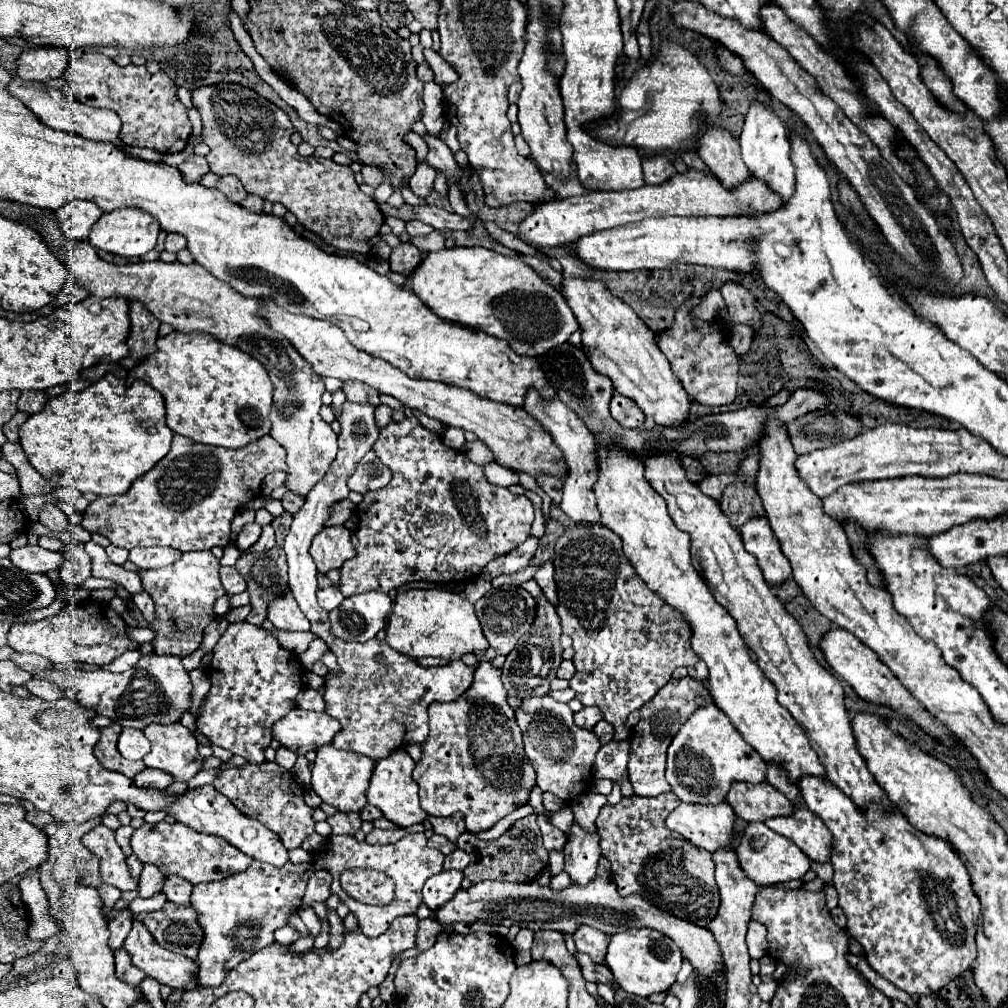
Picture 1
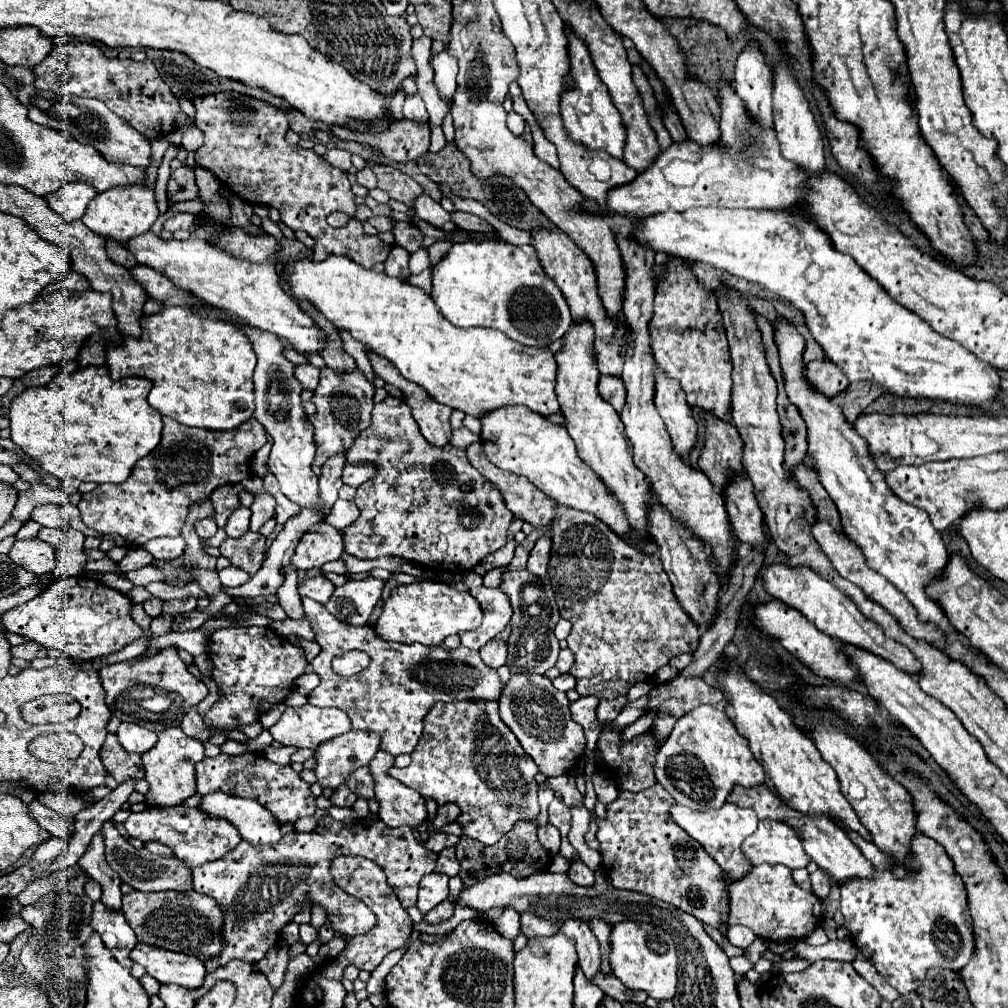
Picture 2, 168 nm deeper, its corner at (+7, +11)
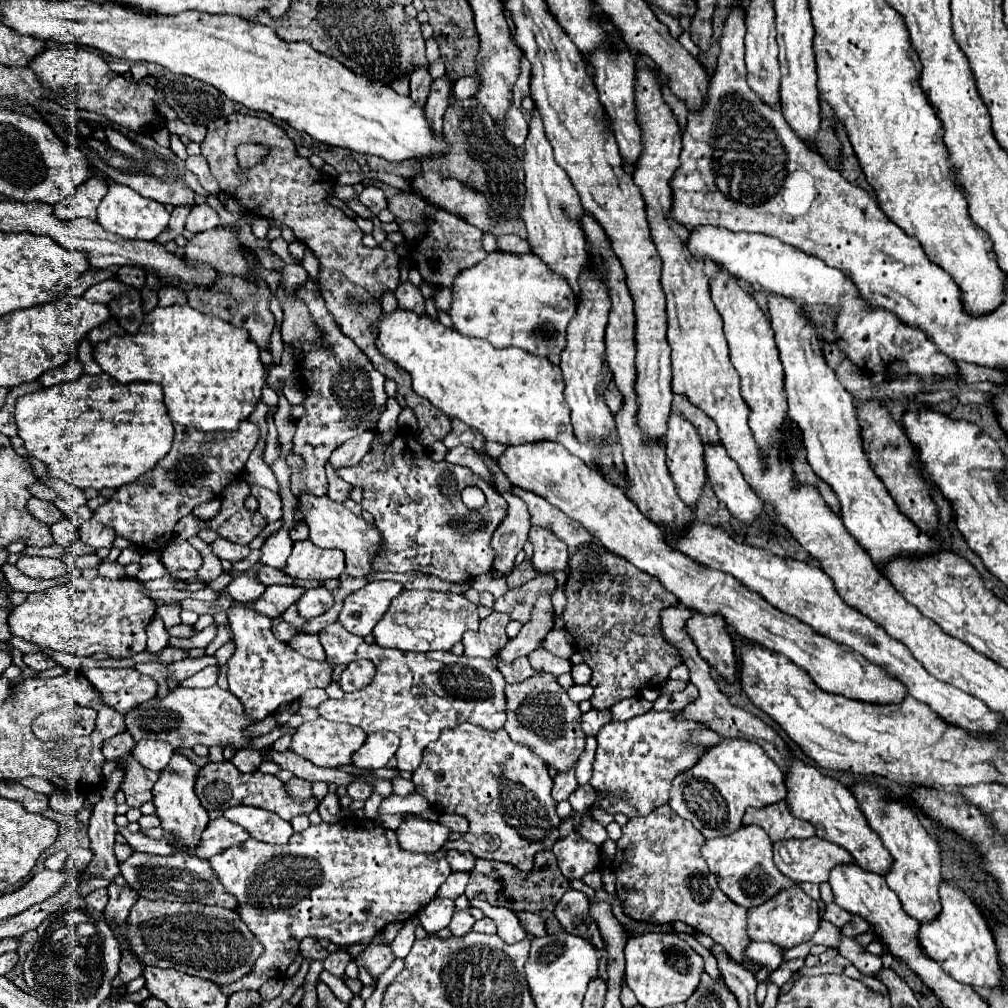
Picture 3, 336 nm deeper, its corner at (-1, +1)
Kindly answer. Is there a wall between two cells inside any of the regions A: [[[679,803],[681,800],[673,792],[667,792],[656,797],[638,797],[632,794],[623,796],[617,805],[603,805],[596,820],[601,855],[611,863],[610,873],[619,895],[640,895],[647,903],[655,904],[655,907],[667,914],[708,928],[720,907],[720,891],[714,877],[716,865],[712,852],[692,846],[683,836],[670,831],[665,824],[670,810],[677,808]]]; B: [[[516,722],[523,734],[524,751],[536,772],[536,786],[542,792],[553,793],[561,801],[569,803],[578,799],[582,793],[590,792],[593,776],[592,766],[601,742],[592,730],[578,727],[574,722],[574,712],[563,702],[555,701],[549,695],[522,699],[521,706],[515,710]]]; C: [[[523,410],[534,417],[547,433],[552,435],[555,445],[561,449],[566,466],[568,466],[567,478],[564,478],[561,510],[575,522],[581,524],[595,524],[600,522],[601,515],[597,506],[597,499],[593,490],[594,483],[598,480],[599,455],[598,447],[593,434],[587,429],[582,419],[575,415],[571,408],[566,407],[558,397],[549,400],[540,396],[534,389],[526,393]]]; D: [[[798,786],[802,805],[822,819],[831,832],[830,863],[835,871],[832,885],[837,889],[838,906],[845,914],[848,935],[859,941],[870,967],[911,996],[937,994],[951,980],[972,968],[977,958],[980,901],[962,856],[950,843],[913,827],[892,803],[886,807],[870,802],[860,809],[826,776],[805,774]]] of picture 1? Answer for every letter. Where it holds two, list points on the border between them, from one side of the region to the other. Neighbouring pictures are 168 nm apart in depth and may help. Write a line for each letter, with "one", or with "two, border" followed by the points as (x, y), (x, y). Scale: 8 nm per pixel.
A: one
B: one
C: one
D: one

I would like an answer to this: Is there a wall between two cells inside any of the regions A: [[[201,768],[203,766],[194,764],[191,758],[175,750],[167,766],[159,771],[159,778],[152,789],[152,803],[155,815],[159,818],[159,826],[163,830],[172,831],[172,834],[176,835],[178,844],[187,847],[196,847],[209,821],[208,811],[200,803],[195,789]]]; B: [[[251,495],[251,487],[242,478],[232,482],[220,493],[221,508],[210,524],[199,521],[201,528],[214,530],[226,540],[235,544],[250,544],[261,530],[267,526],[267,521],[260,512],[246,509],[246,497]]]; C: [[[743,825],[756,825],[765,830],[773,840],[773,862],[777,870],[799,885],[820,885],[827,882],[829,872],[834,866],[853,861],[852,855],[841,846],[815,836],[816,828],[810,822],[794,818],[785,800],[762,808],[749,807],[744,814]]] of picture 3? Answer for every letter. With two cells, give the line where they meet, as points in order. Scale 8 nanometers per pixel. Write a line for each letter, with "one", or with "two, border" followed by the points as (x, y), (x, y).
A: one
B: one
C: two, border (814, 835), (804, 838), (777, 839), (773, 842)

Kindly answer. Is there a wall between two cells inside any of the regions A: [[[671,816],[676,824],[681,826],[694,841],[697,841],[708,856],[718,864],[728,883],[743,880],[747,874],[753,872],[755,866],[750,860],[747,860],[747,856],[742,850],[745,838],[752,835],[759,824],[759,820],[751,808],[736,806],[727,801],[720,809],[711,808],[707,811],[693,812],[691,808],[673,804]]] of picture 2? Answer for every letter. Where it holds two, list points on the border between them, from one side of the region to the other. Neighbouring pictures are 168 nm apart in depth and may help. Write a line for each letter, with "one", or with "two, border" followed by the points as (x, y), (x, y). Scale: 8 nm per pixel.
A: one

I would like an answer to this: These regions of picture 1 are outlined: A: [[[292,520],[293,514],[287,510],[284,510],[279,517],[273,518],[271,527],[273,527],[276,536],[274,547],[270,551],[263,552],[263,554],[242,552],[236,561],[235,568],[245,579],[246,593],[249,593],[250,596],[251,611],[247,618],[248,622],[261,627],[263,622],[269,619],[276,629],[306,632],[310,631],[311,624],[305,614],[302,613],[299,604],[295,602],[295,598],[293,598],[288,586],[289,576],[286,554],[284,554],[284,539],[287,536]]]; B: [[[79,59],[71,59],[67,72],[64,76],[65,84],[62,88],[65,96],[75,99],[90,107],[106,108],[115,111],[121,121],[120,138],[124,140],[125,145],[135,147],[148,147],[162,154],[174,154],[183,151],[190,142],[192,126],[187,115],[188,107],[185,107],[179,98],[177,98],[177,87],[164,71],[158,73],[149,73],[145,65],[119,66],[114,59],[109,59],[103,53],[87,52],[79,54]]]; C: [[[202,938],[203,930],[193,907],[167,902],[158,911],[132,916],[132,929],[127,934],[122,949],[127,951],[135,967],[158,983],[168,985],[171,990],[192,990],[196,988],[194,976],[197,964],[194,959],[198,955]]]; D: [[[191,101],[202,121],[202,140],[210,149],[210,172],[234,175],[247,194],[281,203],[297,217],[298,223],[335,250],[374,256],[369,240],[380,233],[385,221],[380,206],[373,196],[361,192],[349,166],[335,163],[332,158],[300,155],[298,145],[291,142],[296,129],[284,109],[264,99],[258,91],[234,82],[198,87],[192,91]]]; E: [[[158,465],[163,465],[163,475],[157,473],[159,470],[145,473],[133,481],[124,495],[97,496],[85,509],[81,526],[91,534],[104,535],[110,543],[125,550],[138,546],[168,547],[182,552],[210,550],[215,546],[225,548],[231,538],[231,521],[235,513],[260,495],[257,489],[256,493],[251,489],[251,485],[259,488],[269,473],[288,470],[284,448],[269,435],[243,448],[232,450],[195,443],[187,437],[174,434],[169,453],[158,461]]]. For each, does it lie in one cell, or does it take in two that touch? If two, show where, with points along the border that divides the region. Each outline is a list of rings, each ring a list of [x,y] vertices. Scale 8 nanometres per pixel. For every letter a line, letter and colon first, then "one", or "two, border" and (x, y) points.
A: two, border (288, 588), (282, 596), (275, 598), (268, 605), (266, 610), (268, 618)
B: one
C: two, border (136, 917), (160, 946), (166, 950), (171, 950), (193, 959)
D: one
E: one

